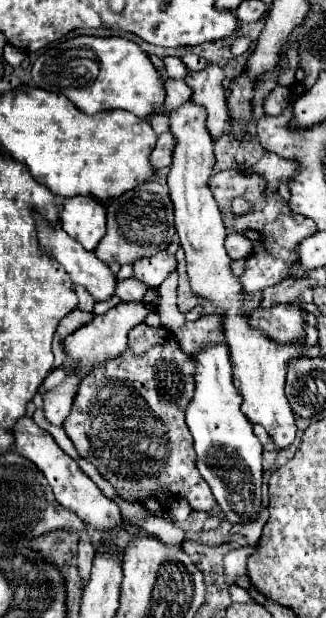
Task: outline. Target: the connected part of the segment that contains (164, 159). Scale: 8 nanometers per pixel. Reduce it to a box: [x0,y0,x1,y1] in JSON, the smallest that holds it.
[151,132,173,170]

